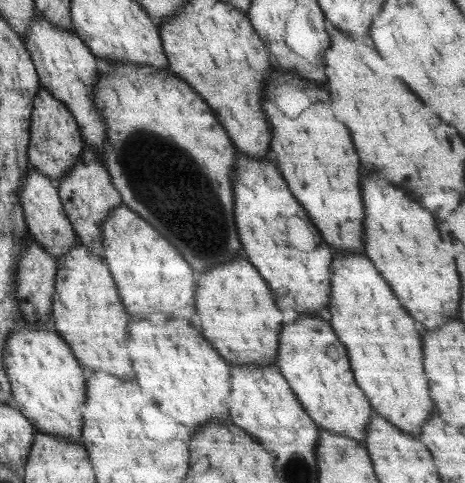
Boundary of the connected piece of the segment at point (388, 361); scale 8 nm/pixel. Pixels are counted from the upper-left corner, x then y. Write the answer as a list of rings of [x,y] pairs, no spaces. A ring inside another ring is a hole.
[[[345,254],[332,260],[330,266],[331,302],[327,306],[331,314],[329,324],[335,336],[339,338],[339,342],[347,350],[346,354],[354,381],[367,398],[374,414],[384,418],[405,434],[419,436],[421,424],[425,424],[425,420],[429,420],[429,416],[433,414],[433,402],[427,390],[427,378],[425,378],[423,362],[421,362],[421,338],[415,330],[415,322],[409,318],[405,310],[401,310],[389,286],[385,284],[385,280],[379,276],[379,272],[371,266],[367,258],[357,256],[357,254],[353,256]]]

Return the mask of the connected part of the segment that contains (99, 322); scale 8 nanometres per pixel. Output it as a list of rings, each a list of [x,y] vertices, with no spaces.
[[[79,242],[74,244],[74,247],[70,248],[60,260],[56,261],[54,293],[50,313],[53,329],[65,341],[67,347],[71,349],[73,357],[77,359],[86,373],[104,372],[109,376],[115,376],[117,380],[133,379],[132,362],[125,348],[126,330],[130,316],[125,312],[120,301],[113,277],[105,265],[105,261],[91,254]]]

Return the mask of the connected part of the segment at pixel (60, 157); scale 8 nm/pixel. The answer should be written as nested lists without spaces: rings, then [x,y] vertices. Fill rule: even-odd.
[[[39,87],[36,99],[33,100],[31,118],[31,136],[28,145],[28,164],[39,169],[41,176],[51,182],[59,183],[62,176],[77,164],[82,153],[82,139],[73,115],[61,101],[51,97],[45,88]]]

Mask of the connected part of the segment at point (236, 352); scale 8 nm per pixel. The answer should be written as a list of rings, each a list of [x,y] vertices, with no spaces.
[[[235,258],[231,262],[222,262],[209,272],[196,278],[194,290],[194,304],[196,310],[196,325],[204,340],[209,343],[219,356],[222,356],[229,364],[236,366],[252,366],[274,364],[278,353],[277,332],[281,330],[281,314],[272,299],[270,288],[257,274],[252,264],[245,262],[245,258]]]

